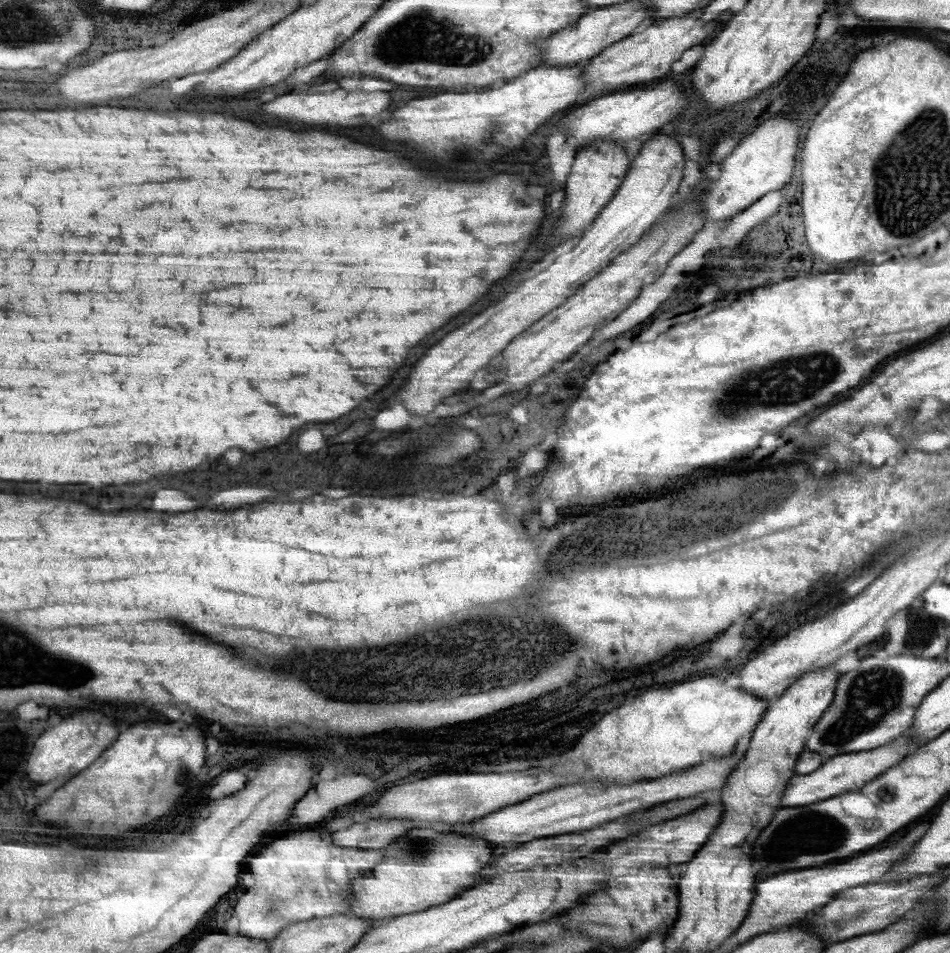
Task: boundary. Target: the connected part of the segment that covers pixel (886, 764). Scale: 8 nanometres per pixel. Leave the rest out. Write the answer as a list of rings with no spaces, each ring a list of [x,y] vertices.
[[[901,736],[897,738],[893,744],[881,746],[877,750],[869,750],[869,752],[855,752],[855,754],[841,754],[841,756],[833,756],[827,758],[815,772],[807,774],[807,776],[793,776],[785,788],[785,794],[781,798],[781,808],[799,808],[799,806],[807,806],[807,804],[817,804],[821,800],[829,800],[831,796],[837,794],[845,794],[845,792],[857,792],[861,788],[865,788],[869,782],[877,780],[883,772],[889,772],[893,766],[901,764],[903,758],[917,746],[917,742],[911,742],[909,738]]]

